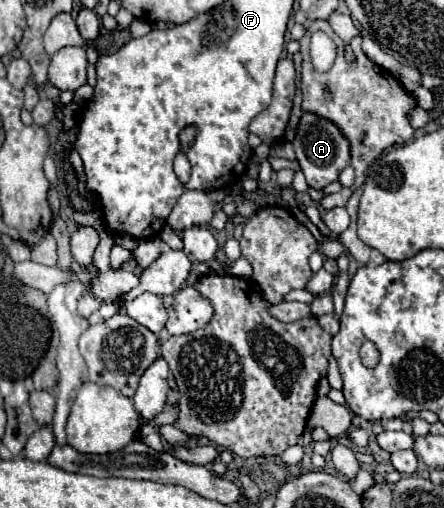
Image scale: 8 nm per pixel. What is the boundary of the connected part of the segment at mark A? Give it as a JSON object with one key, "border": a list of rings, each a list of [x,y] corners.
{"border":[[[306,112],[302,116],[300,126],[298,126],[298,134],[296,134],[292,144],[294,144],[296,160],[298,160],[304,176],[306,176],[306,182],[314,188],[324,188],[330,182],[338,180],[338,174],[350,164],[348,140],[340,134],[340,130],[332,122],[318,118],[316,114]]]}

